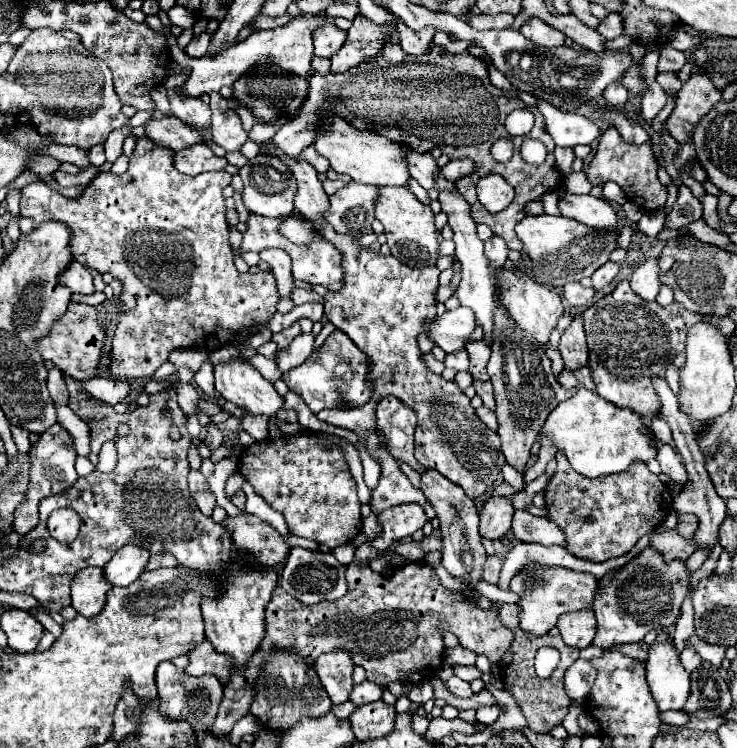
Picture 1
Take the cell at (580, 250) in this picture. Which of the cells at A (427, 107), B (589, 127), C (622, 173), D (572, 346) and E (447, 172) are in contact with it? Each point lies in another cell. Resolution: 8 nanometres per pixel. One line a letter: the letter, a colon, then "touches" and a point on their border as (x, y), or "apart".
A: touches (517, 234)
B: apart
C: apart
D: apart
E: apart

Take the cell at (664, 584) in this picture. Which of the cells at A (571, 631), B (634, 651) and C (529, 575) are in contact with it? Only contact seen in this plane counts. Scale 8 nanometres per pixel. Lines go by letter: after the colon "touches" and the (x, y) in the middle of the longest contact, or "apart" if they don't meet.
A: touches (596, 625)
B: touches (623, 643)
C: touches (595, 594)

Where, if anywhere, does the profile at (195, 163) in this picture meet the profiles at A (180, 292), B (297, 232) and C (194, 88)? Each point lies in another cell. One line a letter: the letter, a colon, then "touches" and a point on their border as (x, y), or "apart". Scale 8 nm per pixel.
A: touches (192, 175)
B: apart
C: apart

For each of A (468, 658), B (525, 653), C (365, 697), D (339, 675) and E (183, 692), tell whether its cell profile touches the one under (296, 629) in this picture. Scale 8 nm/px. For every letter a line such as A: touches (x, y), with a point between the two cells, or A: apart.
A: touches (468, 649)
B: touches (507, 627)
C: touches (375, 683)
D: touches (337, 650)
E: touches (218, 707)

